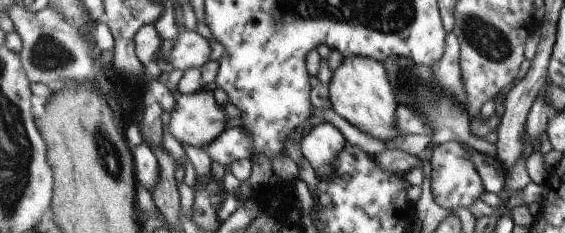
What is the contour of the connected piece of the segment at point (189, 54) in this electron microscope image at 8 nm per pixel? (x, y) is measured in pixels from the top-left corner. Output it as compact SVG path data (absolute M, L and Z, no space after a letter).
M194 30L182 32L169 52L169 62L175 70L186 71L190 68L202 68L210 61L211 42Z

